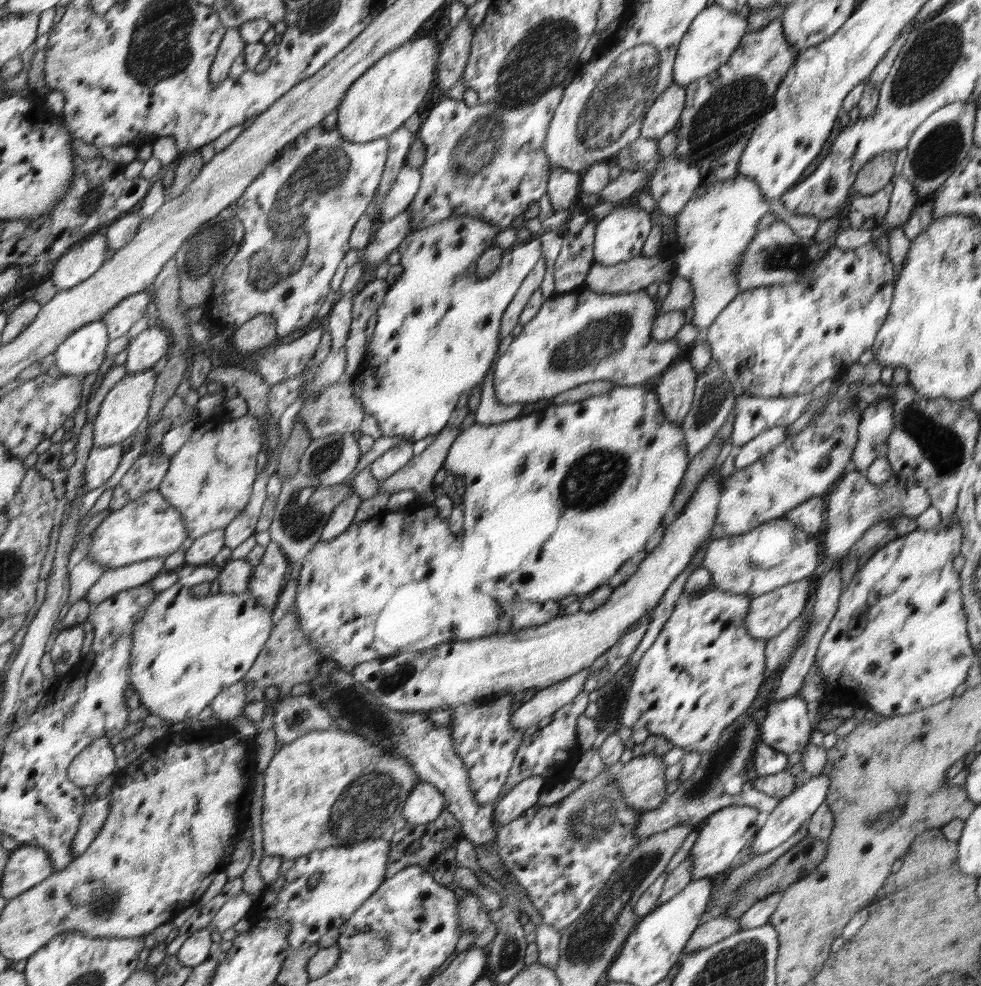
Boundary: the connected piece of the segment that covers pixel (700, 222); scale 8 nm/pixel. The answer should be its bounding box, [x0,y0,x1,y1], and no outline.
[675,174,772,328]

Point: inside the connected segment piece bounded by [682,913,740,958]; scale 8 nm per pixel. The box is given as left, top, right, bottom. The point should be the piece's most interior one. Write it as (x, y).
(717, 928)

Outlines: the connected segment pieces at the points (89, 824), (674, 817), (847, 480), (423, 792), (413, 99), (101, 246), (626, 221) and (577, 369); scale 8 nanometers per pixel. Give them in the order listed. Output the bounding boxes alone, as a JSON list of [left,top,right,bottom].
[[73,796,113,856],[633,715,779,838],[823,467,930,563],[402,782,444,824],[337,37,440,142],[52,232,110,291],[593,206,652,266],[493,288,686,404]]

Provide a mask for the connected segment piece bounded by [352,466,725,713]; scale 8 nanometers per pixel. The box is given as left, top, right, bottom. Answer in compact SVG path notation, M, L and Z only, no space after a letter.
M713 466L698 483L684 510L669 524L662 540L626 582L613 588L609 599L595 611L557 616L539 627L468 641L451 641L416 654L408 652L388 660L352 667L356 682L392 711L412 713L456 709L471 700L492 700L529 689L546 689L590 667L604 652L655 610L667 588L683 574L707 538L711 538L719 512L725 478Z

